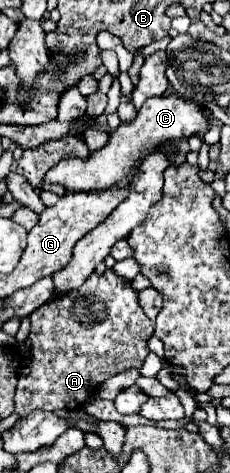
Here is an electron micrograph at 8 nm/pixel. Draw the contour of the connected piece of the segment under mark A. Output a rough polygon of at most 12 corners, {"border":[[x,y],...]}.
{"border":[[112,270],[30,314],[16,414],[74,410],[148,356]]}

